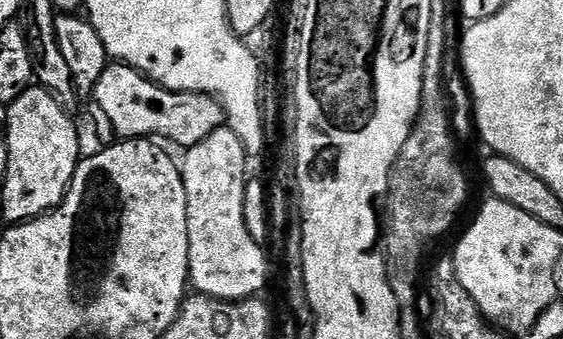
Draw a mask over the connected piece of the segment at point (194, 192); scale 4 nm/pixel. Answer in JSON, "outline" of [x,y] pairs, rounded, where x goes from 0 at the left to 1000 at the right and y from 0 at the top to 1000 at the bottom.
{"outline":[[[403,372],[382,381],[345,437],[327,451],[329,484],[320,487],[321,522],[332,560],[332,714],[336,717],[336,820],[341,847],[359,873],[377,885],[419,891],[464,867],[471,823],[478,814],[478,779],[471,770],[471,732],[446,702],[435,652],[435,434],[425,404]]]}

